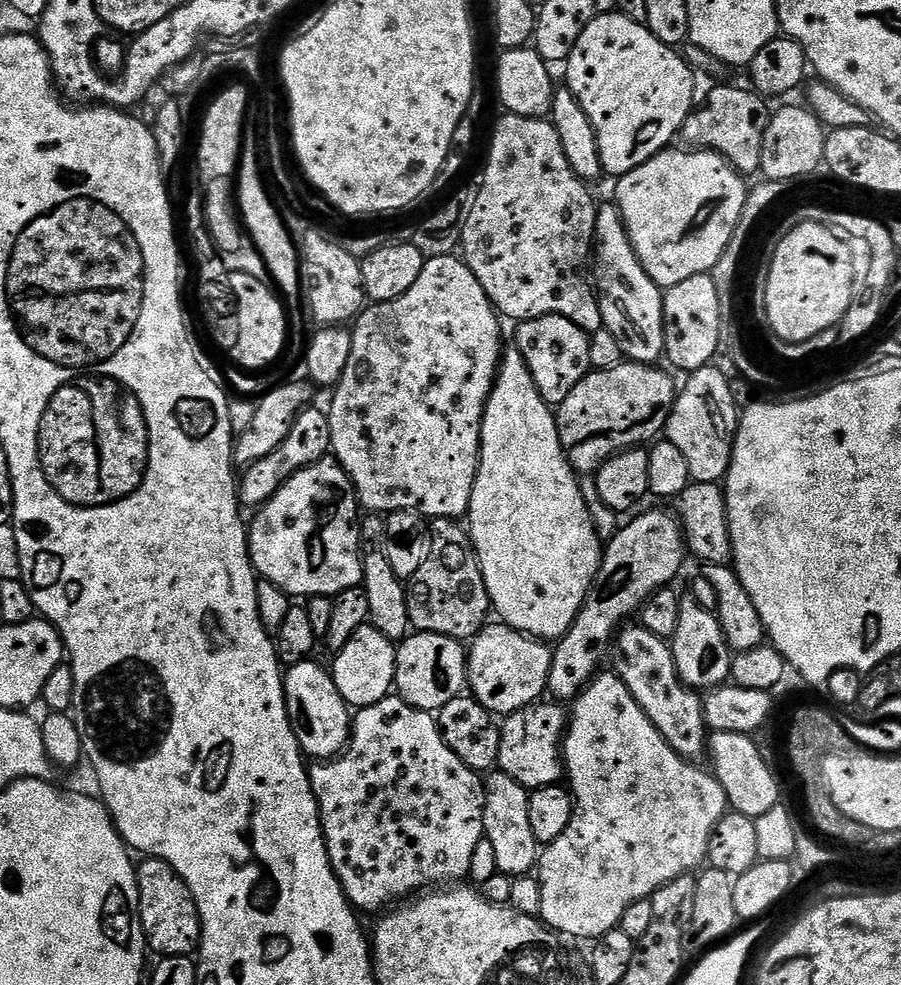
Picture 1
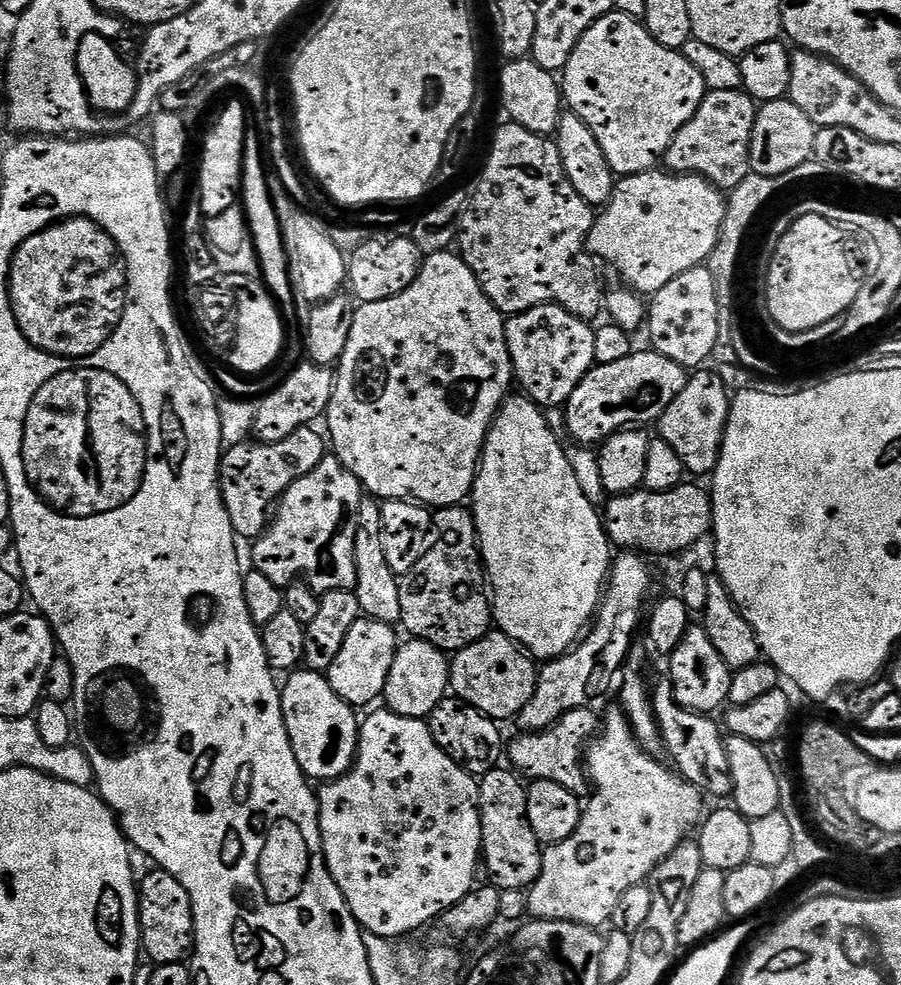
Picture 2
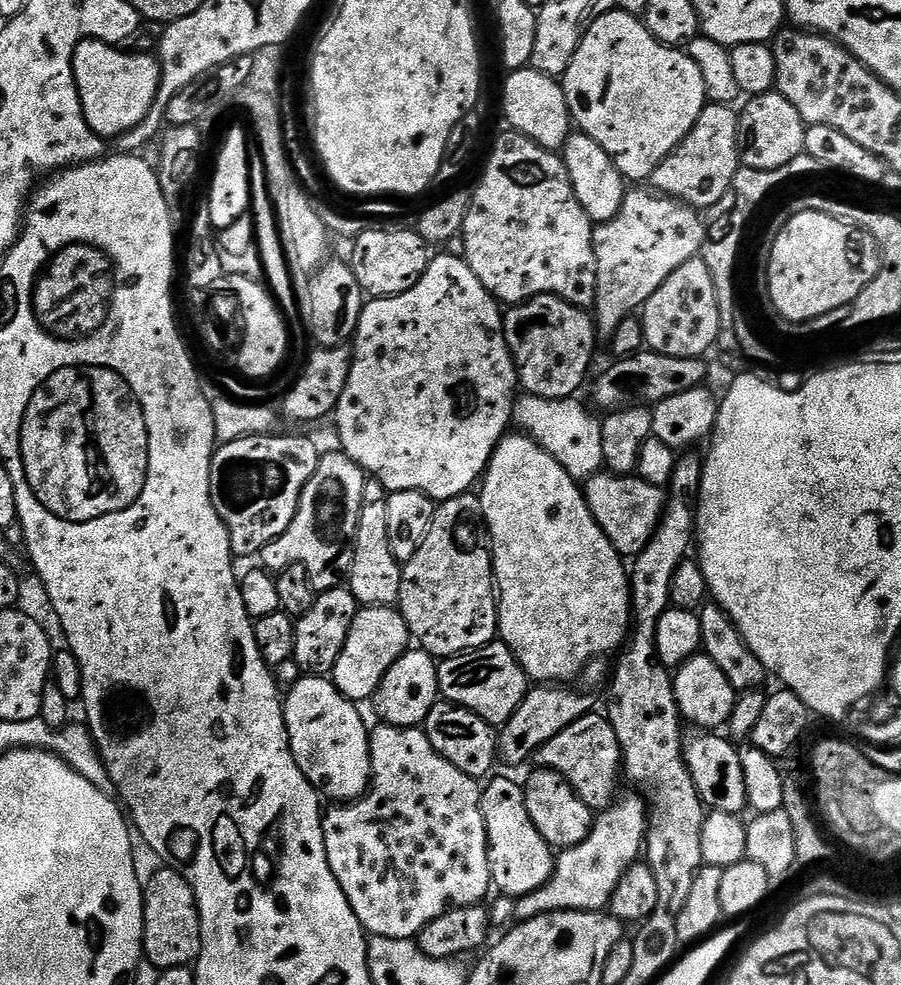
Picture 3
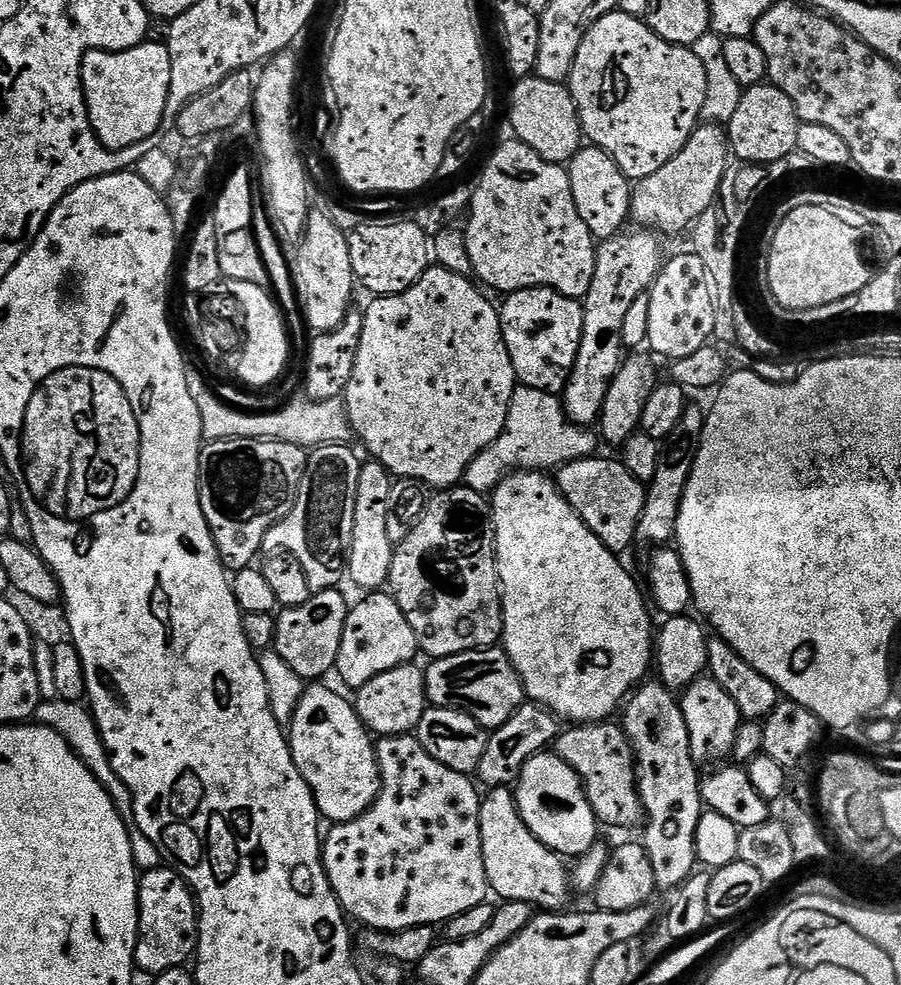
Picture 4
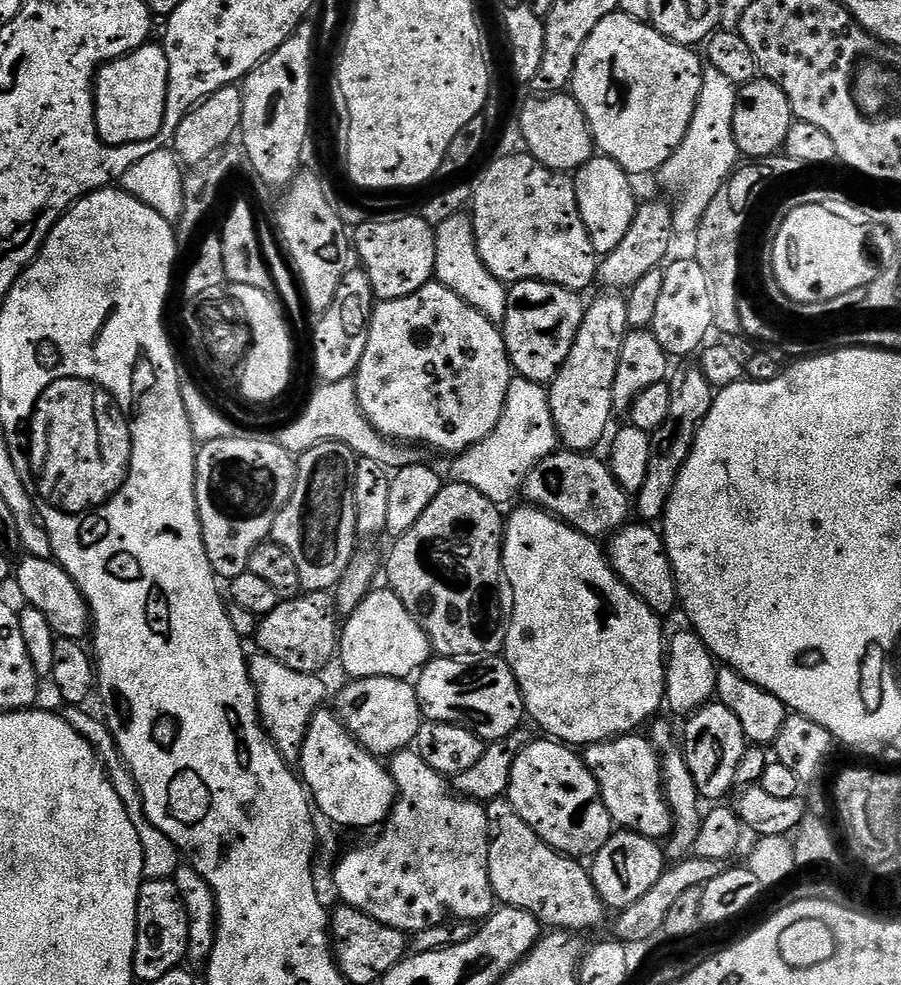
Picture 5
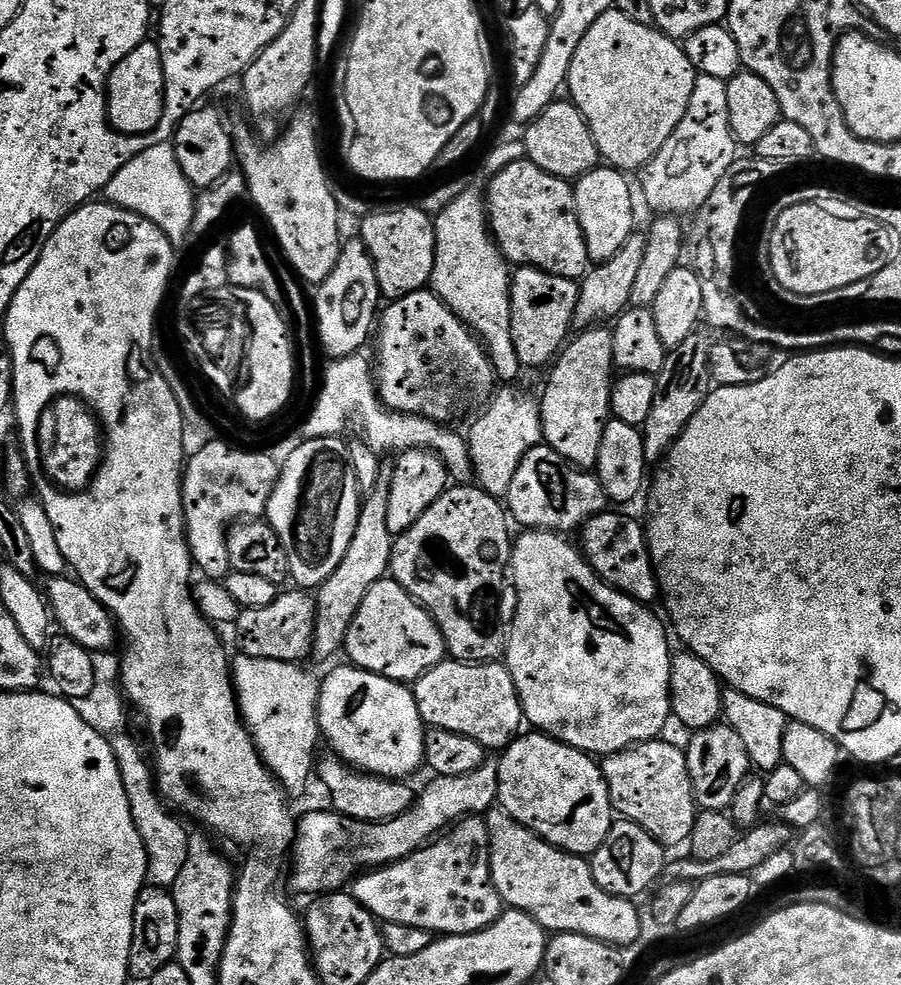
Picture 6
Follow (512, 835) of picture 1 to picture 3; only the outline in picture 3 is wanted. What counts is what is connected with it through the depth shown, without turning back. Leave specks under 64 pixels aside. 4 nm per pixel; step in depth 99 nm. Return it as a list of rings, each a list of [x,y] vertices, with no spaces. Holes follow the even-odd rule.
[[[495,776],[487,781],[488,785],[483,785],[480,794],[480,809],[486,822],[488,839],[488,865],[495,891],[519,898],[538,890],[551,878],[554,849],[551,844],[544,841],[542,834],[538,834],[526,810],[521,781],[519,784],[508,776]]]

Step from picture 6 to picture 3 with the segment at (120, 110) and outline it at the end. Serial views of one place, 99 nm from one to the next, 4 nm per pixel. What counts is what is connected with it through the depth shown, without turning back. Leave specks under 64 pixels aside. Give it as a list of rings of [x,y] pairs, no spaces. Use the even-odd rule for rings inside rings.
[[[86,39],[75,48],[72,69],[83,114],[92,130],[105,140],[117,139],[142,122],[157,97],[163,65],[152,53],[128,54],[101,40]]]

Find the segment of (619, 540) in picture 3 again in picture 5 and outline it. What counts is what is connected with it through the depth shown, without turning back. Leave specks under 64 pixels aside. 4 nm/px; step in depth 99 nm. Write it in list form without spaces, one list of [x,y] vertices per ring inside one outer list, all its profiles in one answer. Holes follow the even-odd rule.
[[[557,450],[530,469],[523,483],[522,496],[528,499],[525,501],[529,505],[559,516],[582,534],[593,538],[611,537],[629,523],[630,496],[614,478],[611,467],[601,457],[600,460],[596,454]]]

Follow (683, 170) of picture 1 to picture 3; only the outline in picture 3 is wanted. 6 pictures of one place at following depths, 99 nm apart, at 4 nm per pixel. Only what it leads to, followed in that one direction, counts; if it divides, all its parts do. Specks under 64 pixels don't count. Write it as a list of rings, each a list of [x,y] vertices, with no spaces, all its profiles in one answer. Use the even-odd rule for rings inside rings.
[[[629,191],[618,214],[614,214],[614,218],[610,218],[605,224],[596,224],[592,230],[592,249],[596,259],[594,319],[599,335],[604,338],[611,338],[623,320],[639,313],[650,294],[654,294],[654,290],[658,290],[658,286],[662,286],[662,282],[666,282],[666,278],[670,278],[670,274],[674,274],[674,270],[678,270],[682,262],[697,259],[705,247],[706,230],[704,234],[701,213],[697,209],[689,208],[675,198],[647,191]]]

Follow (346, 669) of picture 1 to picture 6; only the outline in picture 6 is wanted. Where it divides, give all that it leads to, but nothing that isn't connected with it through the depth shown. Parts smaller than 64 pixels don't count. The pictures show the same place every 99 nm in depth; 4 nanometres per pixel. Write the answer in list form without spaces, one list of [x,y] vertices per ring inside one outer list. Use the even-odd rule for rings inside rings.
[[[391,578],[379,580],[377,584],[370,586],[370,594],[362,598],[362,606],[358,606],[358,614],[344,639],[343,651],[348,652],[349,658],[352,659],[349,661],[355,667],[365,668],[367,672],[401,682],[419,680],[446,656],[444,636],[433,620],[432,613],[418,603],[397,580]]]

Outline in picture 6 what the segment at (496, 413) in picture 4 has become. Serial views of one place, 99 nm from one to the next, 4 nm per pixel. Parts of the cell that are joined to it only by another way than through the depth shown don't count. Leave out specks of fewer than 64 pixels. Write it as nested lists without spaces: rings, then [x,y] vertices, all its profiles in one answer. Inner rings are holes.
[[[421,290],[391,301],[387,307],[378,320],[380,349],[376,360],[374,356],[374,381],[385,408],[396,414],[425,416],[448,424],[471,408],[489,403],[498,377],[488,350],[435,292]]]

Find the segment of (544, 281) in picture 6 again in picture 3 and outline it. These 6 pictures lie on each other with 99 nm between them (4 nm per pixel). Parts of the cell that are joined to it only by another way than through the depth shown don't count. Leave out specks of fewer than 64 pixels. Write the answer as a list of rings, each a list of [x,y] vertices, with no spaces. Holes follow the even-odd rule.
[[[536,296],[522,304],[511,305],[503,313],[504,337],[516,363],[518,384],[529,396],[542,399],[566,399],[575,397],[588,376],[588,367],[592,364],[592,355],[596,352],[598,329],[595,319],[585,309],[576,308],[561,300],[558,296]]]

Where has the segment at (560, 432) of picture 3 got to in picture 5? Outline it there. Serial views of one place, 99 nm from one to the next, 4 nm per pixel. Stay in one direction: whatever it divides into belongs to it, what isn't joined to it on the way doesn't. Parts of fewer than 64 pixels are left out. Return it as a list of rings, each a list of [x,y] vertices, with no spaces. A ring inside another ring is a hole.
[[[515,375],[507,391],[506,406],[503,407],[498,426],[482,442],[453,459],[451,479],[455,483],[471,486],[479,493],[486,494],[486,498],[498,506],[504,506],[523,487],[530,469],[542,458],[557,451],[559,444],[547,389],[524,376]]]

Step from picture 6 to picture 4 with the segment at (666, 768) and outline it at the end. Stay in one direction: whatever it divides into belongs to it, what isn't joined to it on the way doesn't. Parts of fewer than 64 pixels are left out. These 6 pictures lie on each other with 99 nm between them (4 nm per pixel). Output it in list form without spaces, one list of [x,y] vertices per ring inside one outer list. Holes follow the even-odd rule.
[[[601,722],[569,727],[556,737],[554,751],[584,783],[586,798],[590,798],[590,806],[601,825],[632,828],[645,819],[644,807],[636,789],[636,759],[619,723]]]

